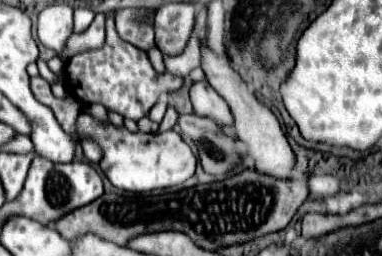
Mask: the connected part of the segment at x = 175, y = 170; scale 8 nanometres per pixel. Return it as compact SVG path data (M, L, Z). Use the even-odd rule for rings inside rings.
M81 113L77 117L79 137L91 135L103 149L103 157L99 161L105 177L123 191L145 193L153 189L165 189L173 185L185 183L195 173L197 157L189 149L189 145L175 131L165 133L131 133L125 127L117 129L111 123L99 125L89 113Z

